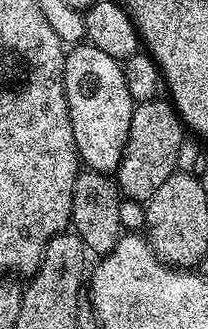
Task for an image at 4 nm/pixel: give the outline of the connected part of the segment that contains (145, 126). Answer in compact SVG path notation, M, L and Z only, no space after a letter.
M159 98L135 104L132 126L128 126L128 142L116 173L117 188L121 195L128 200L150 200L152 194L156 194L156 190L160 190L160 186L164 186L164 182L168 182L168 178L176 171L177 154L183 139L182 118L169 99Z

